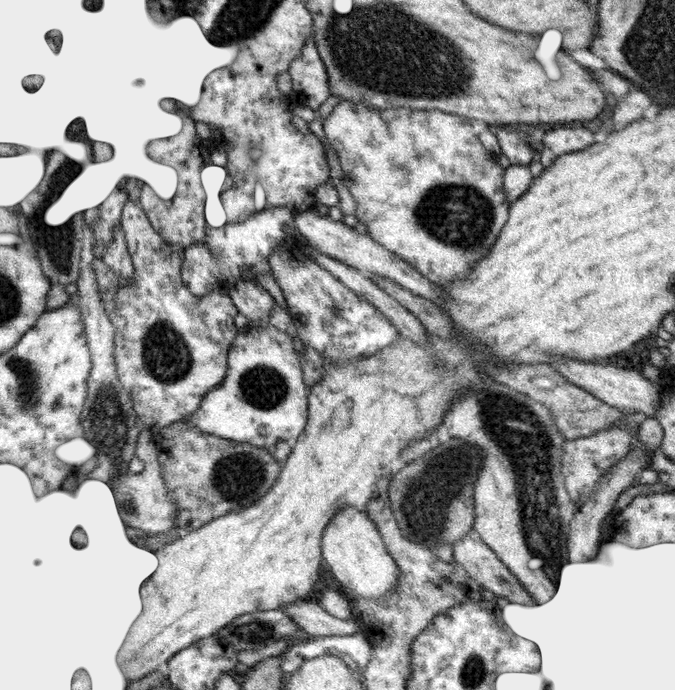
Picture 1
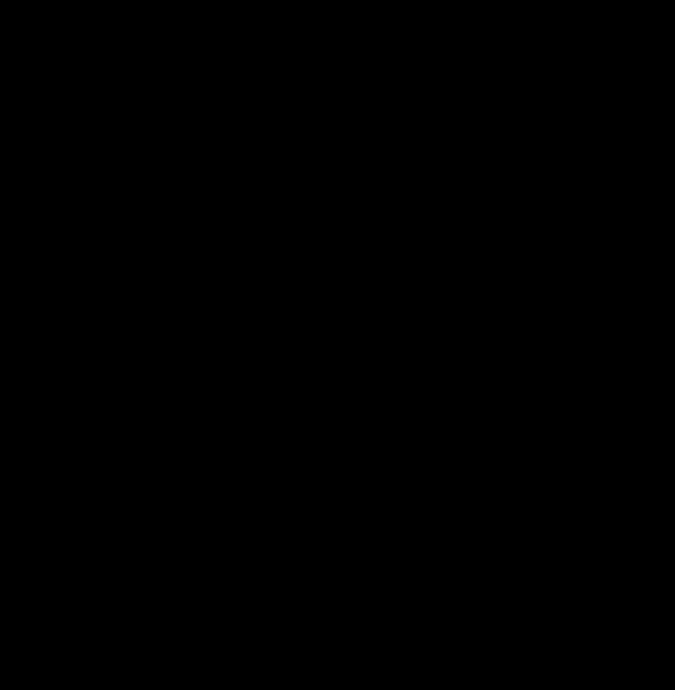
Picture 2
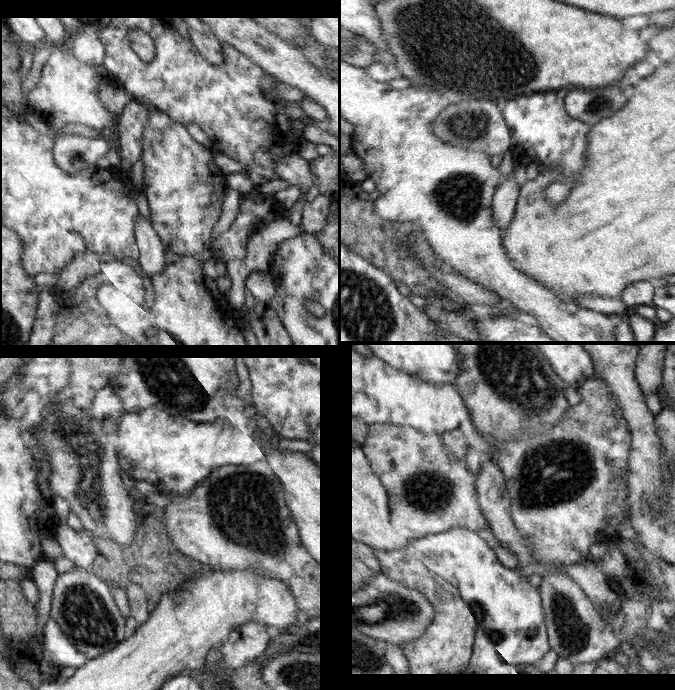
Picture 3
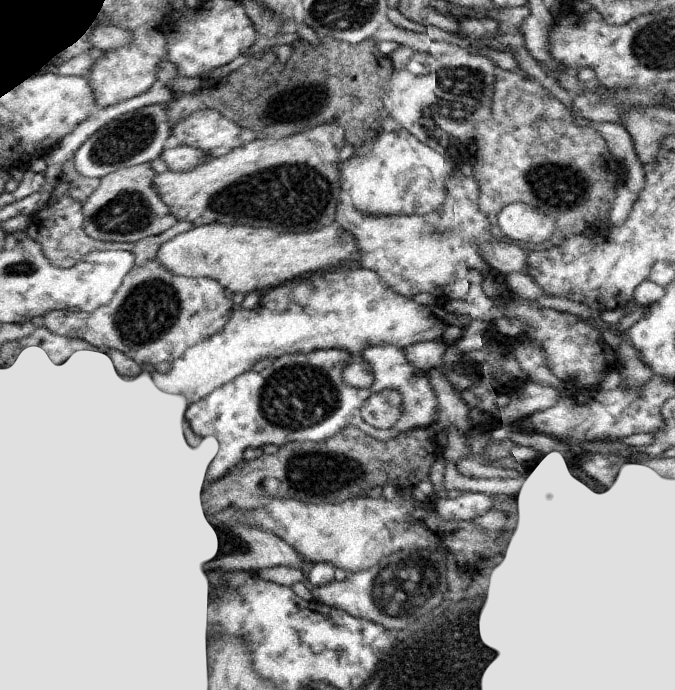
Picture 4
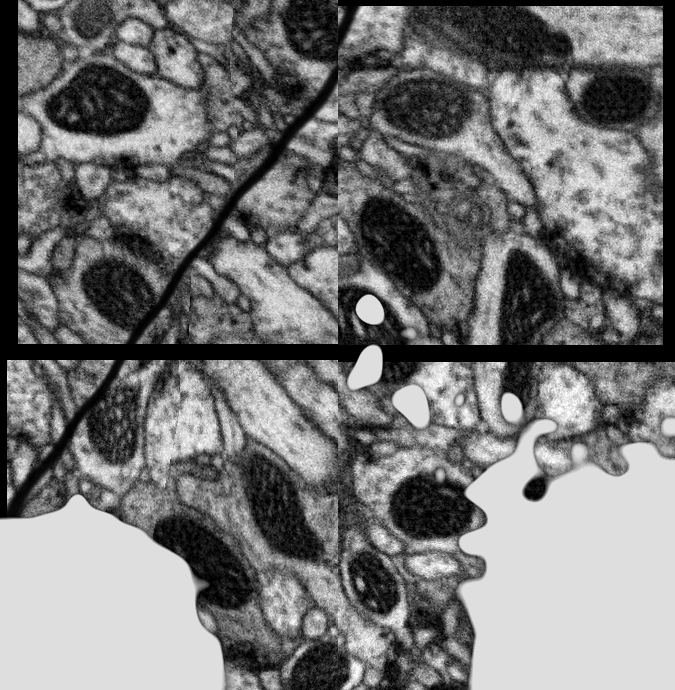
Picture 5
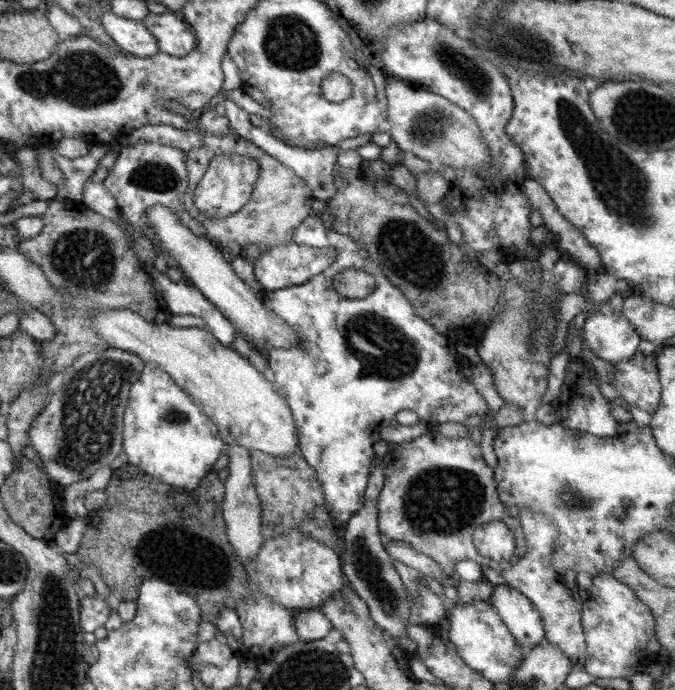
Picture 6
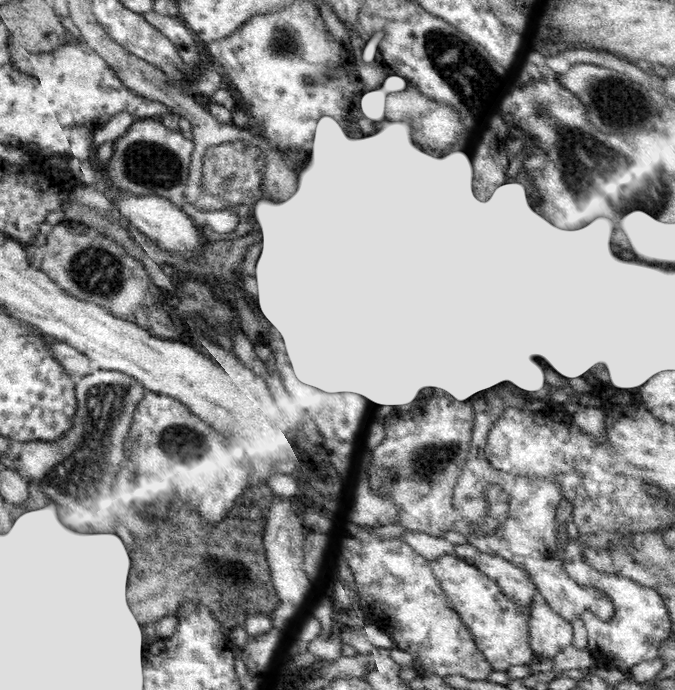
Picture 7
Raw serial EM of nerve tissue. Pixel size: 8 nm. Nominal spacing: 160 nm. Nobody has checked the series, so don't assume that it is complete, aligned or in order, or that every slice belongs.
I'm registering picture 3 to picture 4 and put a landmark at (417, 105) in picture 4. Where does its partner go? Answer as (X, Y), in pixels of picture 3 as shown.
(91, 478)

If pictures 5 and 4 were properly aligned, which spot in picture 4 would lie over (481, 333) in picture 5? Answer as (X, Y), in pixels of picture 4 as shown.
(223, 479)

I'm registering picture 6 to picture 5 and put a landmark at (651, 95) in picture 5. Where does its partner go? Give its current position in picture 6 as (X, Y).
(672, 115)

